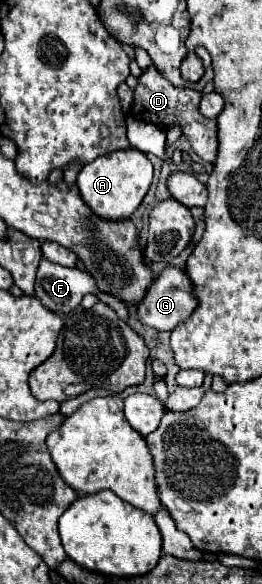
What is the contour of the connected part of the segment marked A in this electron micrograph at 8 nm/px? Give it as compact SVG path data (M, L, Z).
M131 148L127 152L111 152L107 156L99 156L91 164L85 164L77 176L77 188L93 214L107 222L121 222L131 218L131 214L139 208L141 200L149 192L151 180L153 164L143 152Z

